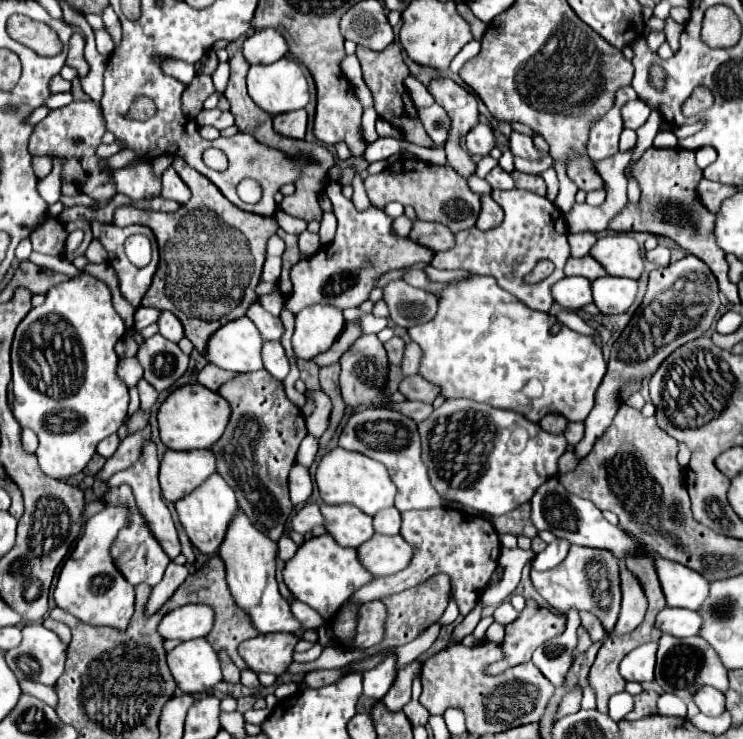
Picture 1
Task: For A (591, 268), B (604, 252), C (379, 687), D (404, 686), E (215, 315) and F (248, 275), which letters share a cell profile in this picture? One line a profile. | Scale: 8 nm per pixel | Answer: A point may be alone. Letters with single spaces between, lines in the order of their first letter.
A
B
C
D
E F

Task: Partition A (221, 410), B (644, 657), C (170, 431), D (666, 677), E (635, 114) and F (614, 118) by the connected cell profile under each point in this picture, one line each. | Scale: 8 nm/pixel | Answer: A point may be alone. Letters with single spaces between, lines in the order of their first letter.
A C
B
D
E
F

